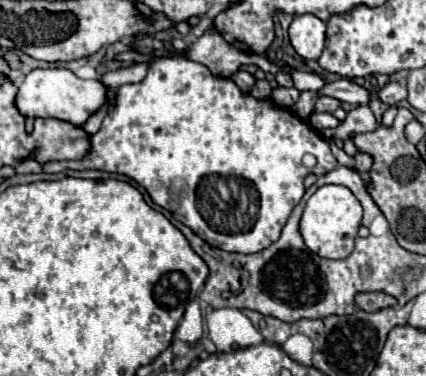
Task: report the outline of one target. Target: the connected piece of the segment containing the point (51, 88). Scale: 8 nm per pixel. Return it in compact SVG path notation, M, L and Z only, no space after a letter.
M66 68L32 70L18 88L16 106L24 116L58 118L74 126L84 126L88 118L108 102L108 88L100 80L82 80Z

